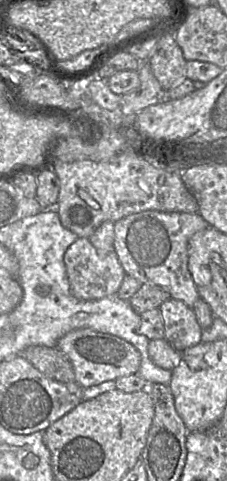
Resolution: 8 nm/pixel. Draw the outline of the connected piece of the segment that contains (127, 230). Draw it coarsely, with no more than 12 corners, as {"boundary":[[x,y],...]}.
{"boundary":[[142,211],[114,222],[127,275],[192,308],[188,243],[199,213]]}

